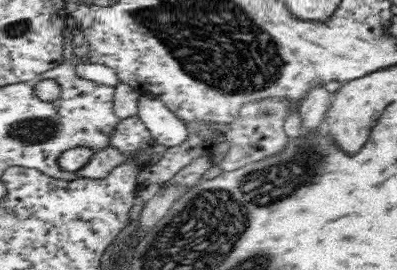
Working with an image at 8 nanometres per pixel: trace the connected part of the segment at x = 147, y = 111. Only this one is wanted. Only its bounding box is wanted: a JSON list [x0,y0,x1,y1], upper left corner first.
[137,95,189,148]

